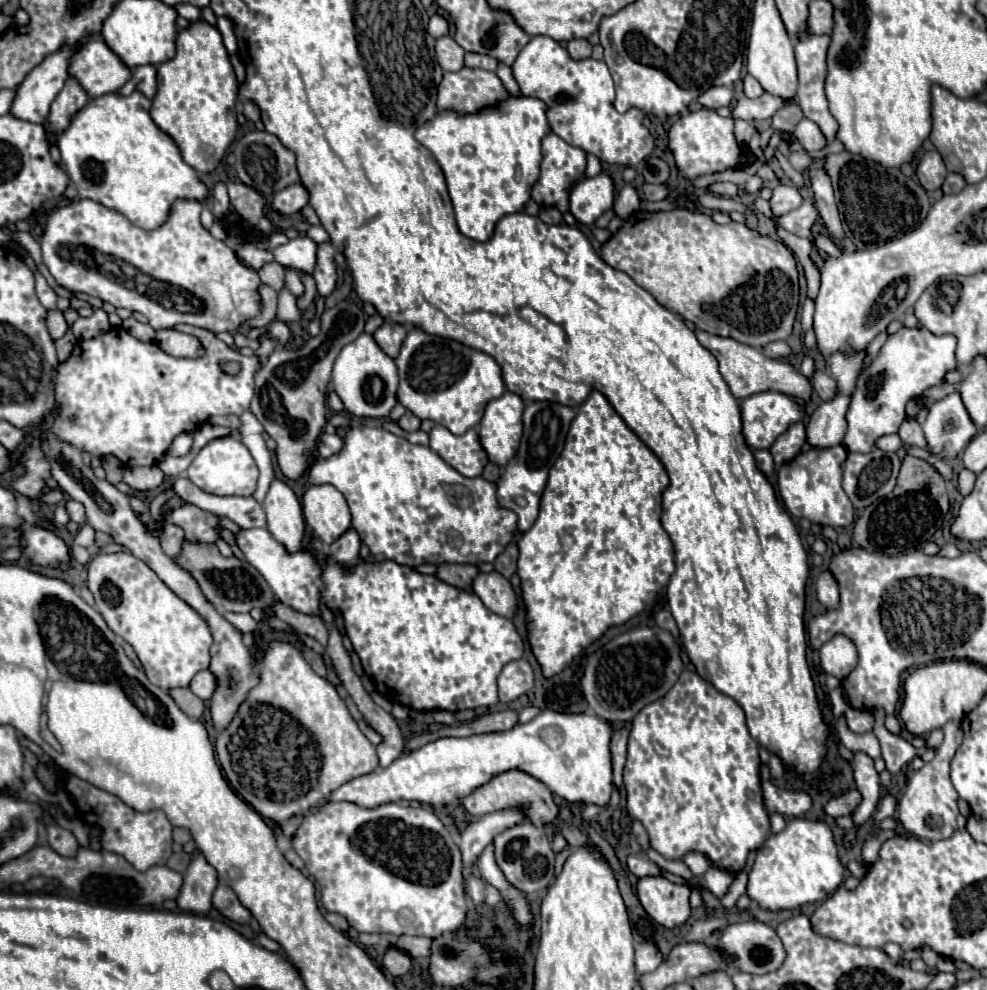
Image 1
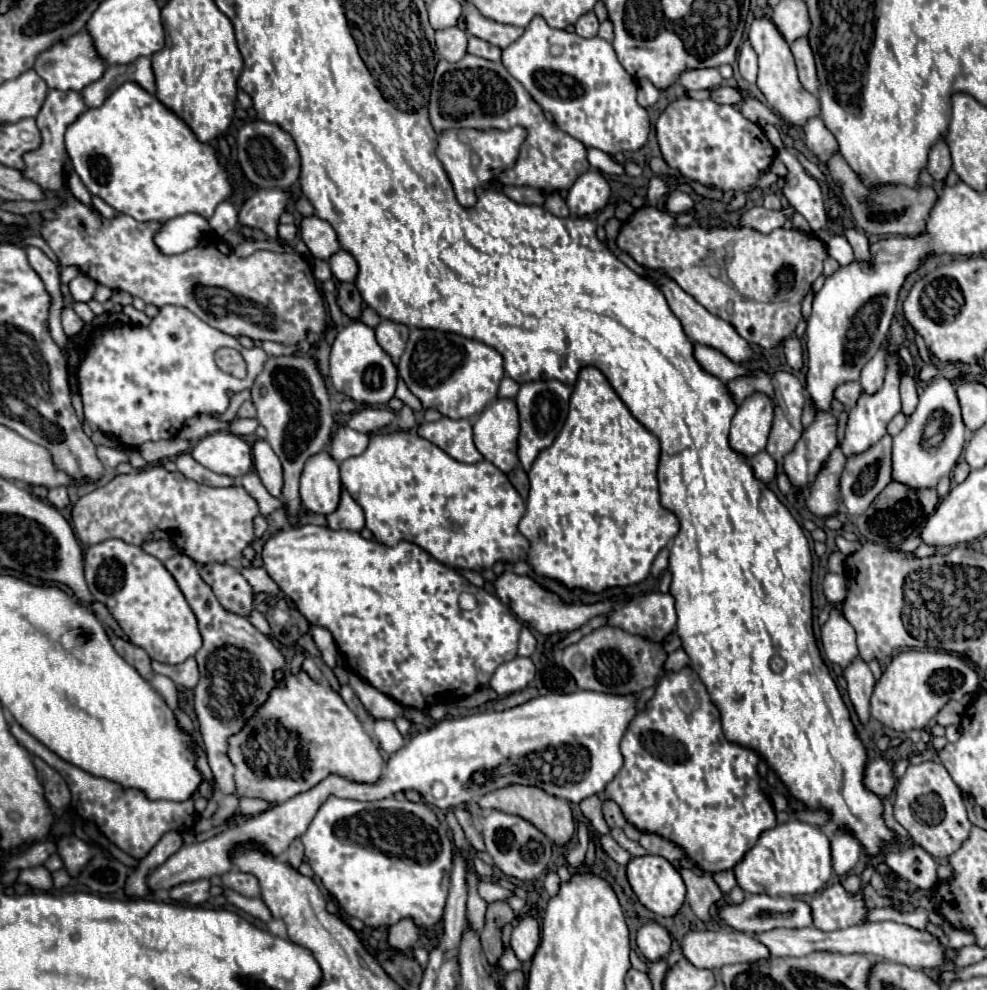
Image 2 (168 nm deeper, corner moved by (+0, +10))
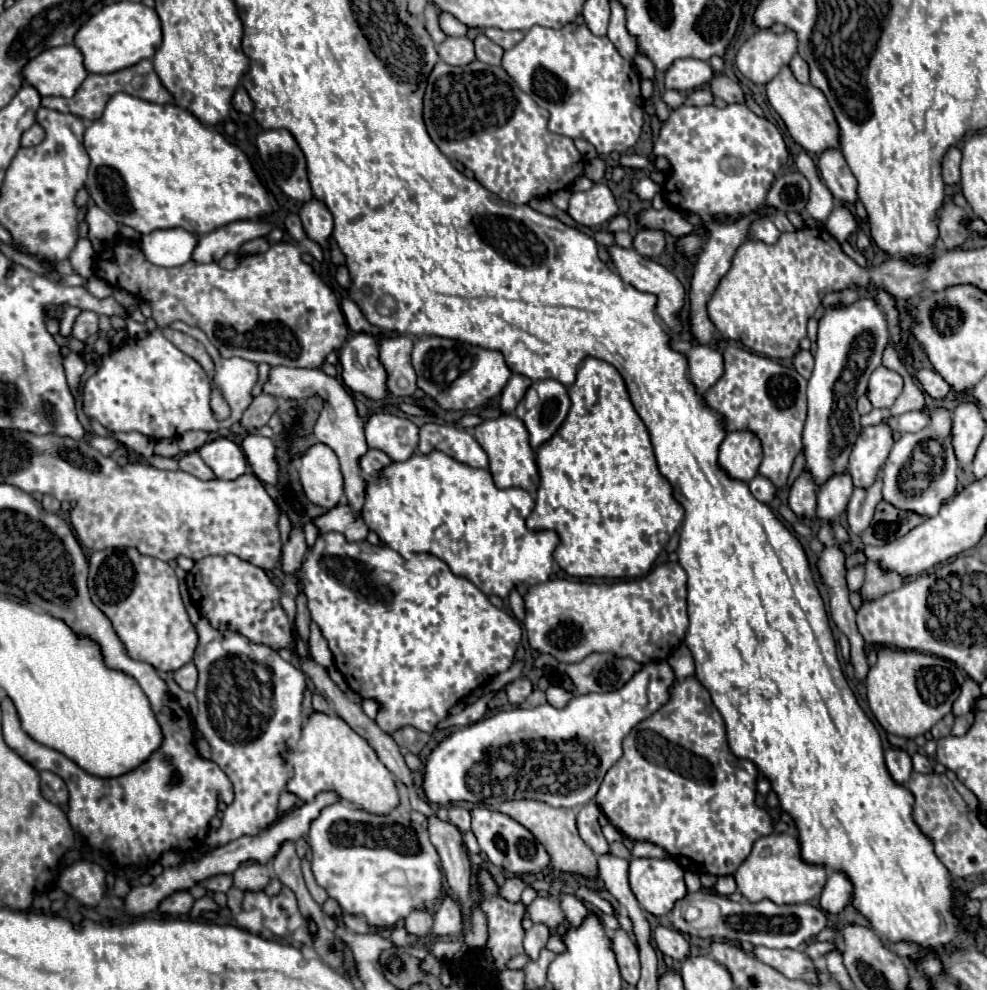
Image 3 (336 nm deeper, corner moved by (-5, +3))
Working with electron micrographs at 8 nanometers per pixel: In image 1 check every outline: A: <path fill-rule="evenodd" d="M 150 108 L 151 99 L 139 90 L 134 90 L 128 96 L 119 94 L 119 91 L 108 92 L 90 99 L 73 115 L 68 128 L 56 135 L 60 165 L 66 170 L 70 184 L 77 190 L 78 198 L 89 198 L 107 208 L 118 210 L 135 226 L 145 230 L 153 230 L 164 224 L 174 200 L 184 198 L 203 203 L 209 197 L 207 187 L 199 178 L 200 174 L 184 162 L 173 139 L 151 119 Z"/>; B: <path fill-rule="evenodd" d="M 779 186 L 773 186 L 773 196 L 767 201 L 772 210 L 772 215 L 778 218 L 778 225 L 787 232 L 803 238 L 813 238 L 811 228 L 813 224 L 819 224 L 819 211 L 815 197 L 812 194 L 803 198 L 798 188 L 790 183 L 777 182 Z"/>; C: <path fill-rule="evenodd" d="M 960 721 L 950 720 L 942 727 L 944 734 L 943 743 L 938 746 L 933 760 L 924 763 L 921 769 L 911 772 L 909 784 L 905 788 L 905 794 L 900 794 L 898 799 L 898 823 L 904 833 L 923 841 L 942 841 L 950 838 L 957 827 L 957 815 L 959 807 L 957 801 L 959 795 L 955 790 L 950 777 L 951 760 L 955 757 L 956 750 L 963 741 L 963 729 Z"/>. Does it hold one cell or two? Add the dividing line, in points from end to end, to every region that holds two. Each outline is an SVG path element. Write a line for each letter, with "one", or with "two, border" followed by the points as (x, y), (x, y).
A: one
B: two, border (804, 198), (800, 205), (777, 217)
C: one

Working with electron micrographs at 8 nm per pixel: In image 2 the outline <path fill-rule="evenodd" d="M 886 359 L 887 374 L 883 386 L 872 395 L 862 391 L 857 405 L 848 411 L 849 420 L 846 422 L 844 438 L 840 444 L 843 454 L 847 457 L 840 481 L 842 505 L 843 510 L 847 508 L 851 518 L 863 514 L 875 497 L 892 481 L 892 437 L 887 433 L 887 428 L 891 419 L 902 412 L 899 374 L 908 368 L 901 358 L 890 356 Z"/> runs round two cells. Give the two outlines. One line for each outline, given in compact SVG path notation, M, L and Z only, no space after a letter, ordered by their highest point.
M894 356L886 357L887 359L887 374L884 378L883 386L875 394L869 395L862 391L857 405L853 407L849 414L849 420L845 427L844 438L840 448L846 457L856 456L856 454L866 452L872 445L877 444L885 434L891 419L899 412L902 412L902 404L900 399L900 371L908 370L907 365Z
M889 433L885 434L877 444L868 448L866 452L847 457L847 463L845 463L845 469L841 476L840 488L843 510L847 508L851 518L863 514L871 506L875 497L891 483L891 457L892 437Z

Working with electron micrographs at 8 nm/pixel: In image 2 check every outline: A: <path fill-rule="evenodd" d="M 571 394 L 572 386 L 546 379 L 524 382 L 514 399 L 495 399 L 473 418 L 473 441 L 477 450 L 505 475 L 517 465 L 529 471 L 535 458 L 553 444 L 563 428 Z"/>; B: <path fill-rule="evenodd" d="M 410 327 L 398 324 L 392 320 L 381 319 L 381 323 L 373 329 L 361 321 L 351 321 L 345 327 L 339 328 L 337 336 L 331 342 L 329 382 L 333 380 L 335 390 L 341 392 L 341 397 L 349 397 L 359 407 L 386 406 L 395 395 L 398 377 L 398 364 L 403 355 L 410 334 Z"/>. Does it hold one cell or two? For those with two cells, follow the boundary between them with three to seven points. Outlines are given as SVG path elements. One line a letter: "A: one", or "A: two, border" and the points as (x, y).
A: two, border (514, 399), (519, 421), (516, 454), (520, 464)
B: two, border (374, 329), (378, 345), (397, 367)

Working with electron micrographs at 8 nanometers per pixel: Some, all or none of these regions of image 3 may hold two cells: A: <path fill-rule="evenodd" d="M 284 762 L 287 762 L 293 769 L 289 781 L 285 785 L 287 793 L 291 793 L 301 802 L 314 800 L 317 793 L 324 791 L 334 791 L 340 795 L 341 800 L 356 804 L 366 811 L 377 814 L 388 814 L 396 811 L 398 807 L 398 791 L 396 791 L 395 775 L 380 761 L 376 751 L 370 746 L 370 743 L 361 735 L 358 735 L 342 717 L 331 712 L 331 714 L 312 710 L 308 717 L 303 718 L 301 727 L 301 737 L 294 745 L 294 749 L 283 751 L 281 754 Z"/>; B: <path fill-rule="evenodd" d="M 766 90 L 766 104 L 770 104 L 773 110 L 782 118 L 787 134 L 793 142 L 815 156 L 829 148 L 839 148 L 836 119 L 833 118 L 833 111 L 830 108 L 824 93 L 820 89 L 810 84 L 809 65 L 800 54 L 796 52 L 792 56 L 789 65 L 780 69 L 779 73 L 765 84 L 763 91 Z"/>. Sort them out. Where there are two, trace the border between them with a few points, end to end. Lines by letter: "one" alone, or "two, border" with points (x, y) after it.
A: one
B: two, border (789, 65), (793, 76), (798, 81), (809, 84)

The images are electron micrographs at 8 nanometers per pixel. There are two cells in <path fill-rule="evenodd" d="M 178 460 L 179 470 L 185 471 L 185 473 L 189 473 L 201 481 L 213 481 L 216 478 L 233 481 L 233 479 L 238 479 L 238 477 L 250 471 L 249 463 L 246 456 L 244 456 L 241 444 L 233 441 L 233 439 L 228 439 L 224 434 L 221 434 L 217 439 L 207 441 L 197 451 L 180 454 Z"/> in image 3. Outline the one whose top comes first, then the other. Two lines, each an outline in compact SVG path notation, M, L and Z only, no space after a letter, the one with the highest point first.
M224 434L207 441L197 452L218 479L233 481L250 471L241 444L228 439Z
M196 450L180 454L178 460L179 470L185 471L185 473L189 473L201 481L213 481L213 479L216 479L212 469L206 466L206 463L200 458L200 454Z

